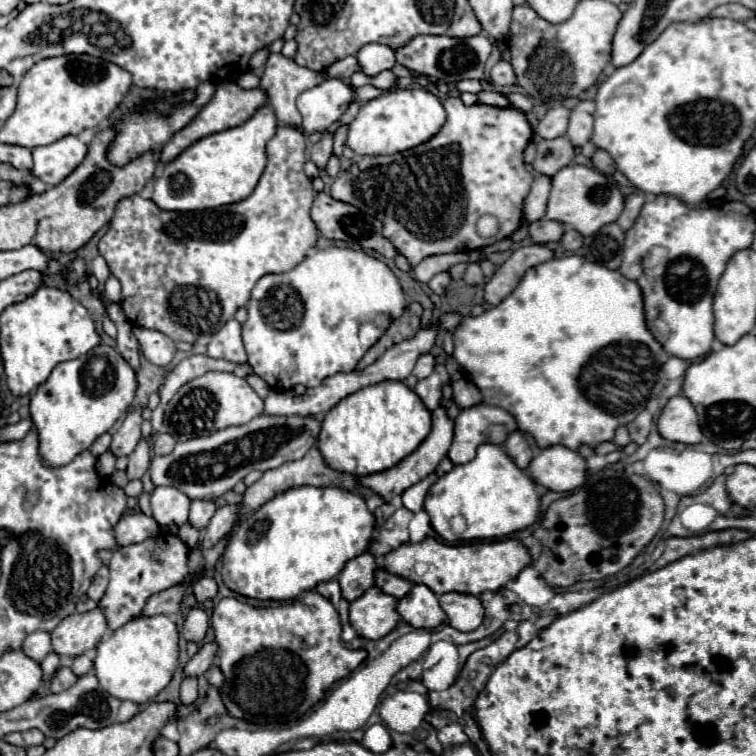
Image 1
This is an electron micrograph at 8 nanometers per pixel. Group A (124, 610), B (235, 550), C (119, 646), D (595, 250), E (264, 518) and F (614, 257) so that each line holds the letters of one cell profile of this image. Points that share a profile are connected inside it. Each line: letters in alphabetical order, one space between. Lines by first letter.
A
B E
C
D F

